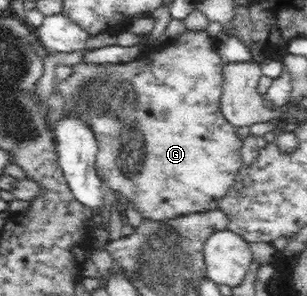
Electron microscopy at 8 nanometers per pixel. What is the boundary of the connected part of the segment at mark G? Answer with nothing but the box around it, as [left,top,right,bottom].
[54,32,243,223]

